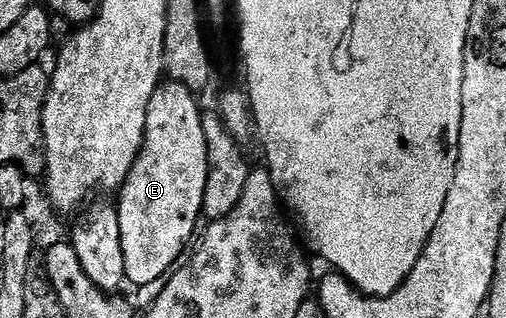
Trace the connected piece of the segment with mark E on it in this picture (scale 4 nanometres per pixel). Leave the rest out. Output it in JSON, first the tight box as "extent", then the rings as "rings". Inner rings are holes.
{"extent":[115,80,207,286],"rings":[[[171,80],[158,85],[155,95],[151,95],[141,150],[120,187],[121,198],[115,201],[119,215],[119,235],[123,243],[125,279],[130,286],[156,286],[182,260],[181,252],[185,244],[189,240],[192,242],[198,232],[197,220],[200,222],[203,217],[203,187],[207,187],[207,139],[203,135],[203,109],[197,106],[197,101],[198,94],[183,87],[183,83]]]}

